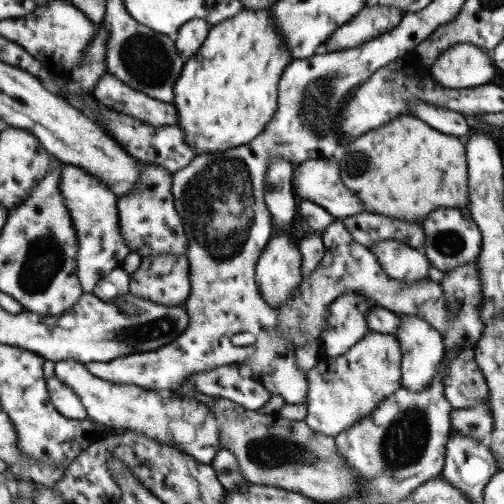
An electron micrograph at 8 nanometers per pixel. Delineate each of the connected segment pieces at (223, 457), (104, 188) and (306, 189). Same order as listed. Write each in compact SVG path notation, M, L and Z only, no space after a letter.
M221 448L210 466L226 490L244 492L250 486L250 482L242 475L240 466L238 466L234 453L230 449Z
M65 164L60 174L60 191L72 217L72 226L76 229L78 250L75 260L82 292L92 293L96 283L120 267L126 255L131 253L120 231L117 207L119 197L94 173L68 164Z
M336 156L327 159L304 160L294 164L294 194L299 200L309 200L325 208L336 219L348 218L366 212L366 204L340 182L340 168Z

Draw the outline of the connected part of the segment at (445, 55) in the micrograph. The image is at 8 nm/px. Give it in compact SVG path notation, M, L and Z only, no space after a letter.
M458 42L441 52L430 70L432 78L444 88L471 89L488 84L498 68L482 48Z

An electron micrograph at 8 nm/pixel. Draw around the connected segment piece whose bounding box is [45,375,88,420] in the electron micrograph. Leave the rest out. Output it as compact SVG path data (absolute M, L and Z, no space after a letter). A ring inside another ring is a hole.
M54 375L45 381L49 392L49 400L61 416L74 420L88 418L82 401L68 385L62 383Z

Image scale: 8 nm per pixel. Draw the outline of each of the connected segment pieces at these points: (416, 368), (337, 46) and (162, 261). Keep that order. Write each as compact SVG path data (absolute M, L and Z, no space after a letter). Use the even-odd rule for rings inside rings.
M398 315L402 323L400 323L400 327L398 327L398 331L394 335L398 339L403 352L401 386L410 390L410 392L420 392L432 383L436 371L441 368L443 358L445 357L443 336L424 317L418 315Z
M366 6L352 20L332 31L326 40L328 44L324 44L325 50L328 50L326 53L355 48L364 40L390 32L398 26L403 15L398 7Z
M160 253L142 256L142 263L130 275L129 294L133 298L148 299L156 304L180 306L185 303L191 292L189 268L187 255Z

